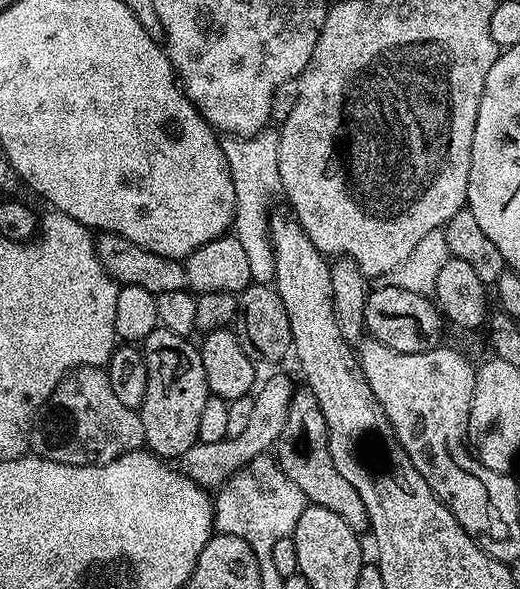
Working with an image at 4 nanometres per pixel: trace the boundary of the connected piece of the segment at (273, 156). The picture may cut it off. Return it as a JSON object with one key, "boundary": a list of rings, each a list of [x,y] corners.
{"boundary":[[[265,128],[249,138],[224,136],[220,138],[220,147],[226,156],[230,176],[234,180],[236,196],[236,219],[232,221],[232,230],[246,251],[250,263],[250,276],[253,283],[268,284],[273,281],[274,256],[272,240],[268,236],[268,201],[275,194],[281,193],[280,173],[278,172],[278,140],[280,131],[276,128]]]}

